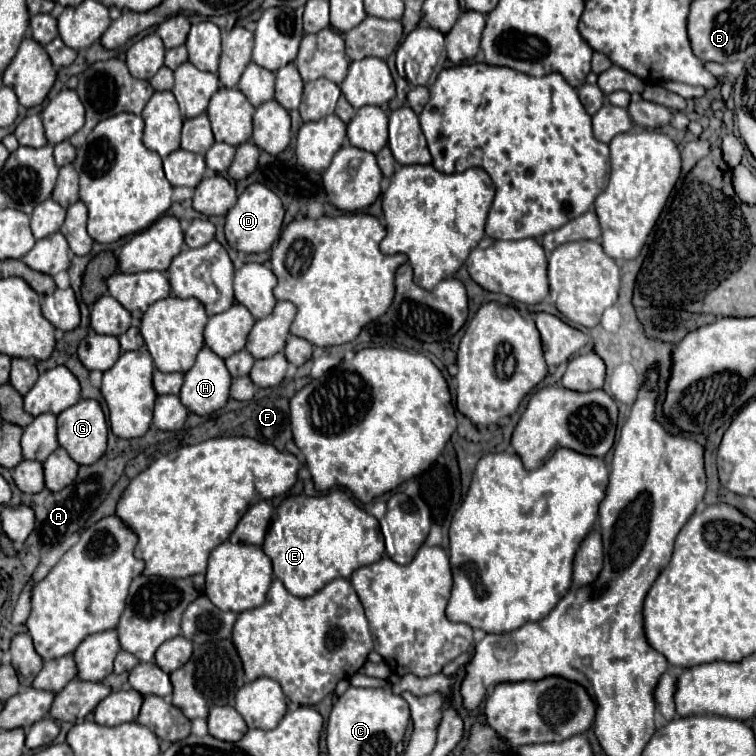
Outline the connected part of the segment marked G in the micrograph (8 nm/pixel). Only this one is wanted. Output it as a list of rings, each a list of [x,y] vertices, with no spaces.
[[[80,400],[58,414],[58,442],[78,464],[94,464],[106,450],[108,426],[96,400]]]

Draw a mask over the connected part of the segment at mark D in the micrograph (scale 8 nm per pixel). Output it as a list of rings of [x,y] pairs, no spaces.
[[[254,182],[238,196],[238,202],[226,214],[226,240],[234,250],[246,254],[266,252],[282,232],[282,218],[284,218],[284,208],[280,198],[264,184]]]

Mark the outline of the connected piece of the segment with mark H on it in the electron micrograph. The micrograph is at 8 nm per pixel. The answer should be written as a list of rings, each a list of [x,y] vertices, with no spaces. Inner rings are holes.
[[[202,348],[196,356],[196,364],[186,372],[180,400],[182,404],[198,414],[206,416],[226,406],[230,392],[232,376],[226,370],[226,364],[210,348]]]

